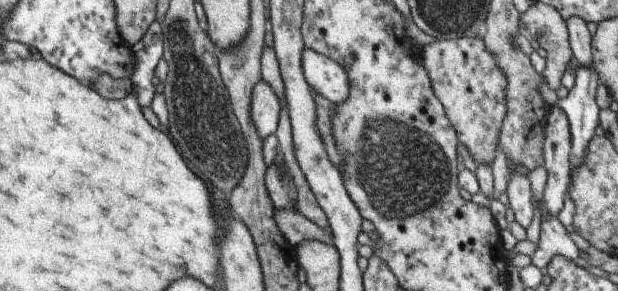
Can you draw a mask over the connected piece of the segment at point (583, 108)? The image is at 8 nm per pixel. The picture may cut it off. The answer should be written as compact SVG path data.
M592 62L589 66L579 65L574 75L573 86L567 91L566 97L558 99L554 105L566 114L568 120L570 170L576 169L582 163L588 142L598 124L600 109L595 103L595 88L598 84L598 72Z

